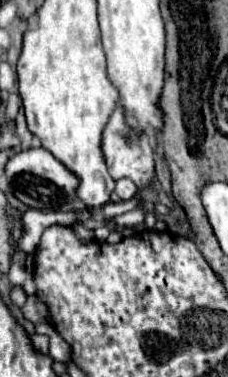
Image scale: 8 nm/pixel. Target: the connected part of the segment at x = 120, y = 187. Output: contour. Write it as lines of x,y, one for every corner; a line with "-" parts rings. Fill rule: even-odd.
119,179
117,181
117,187
115,187
115,193
121,199
131,199
137,193
137,187
135,187
135,183
131,179

